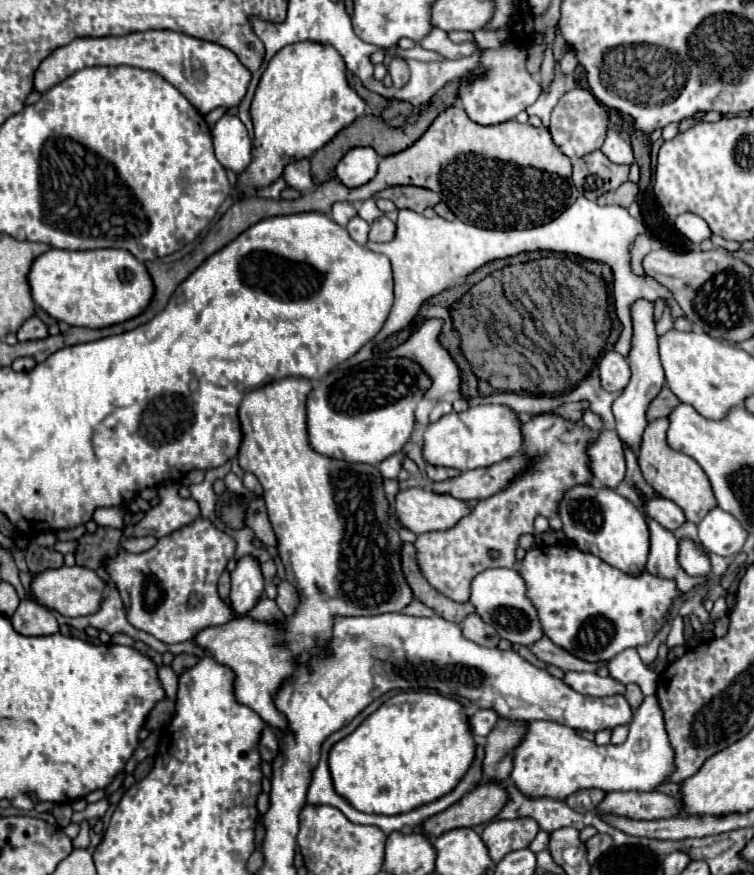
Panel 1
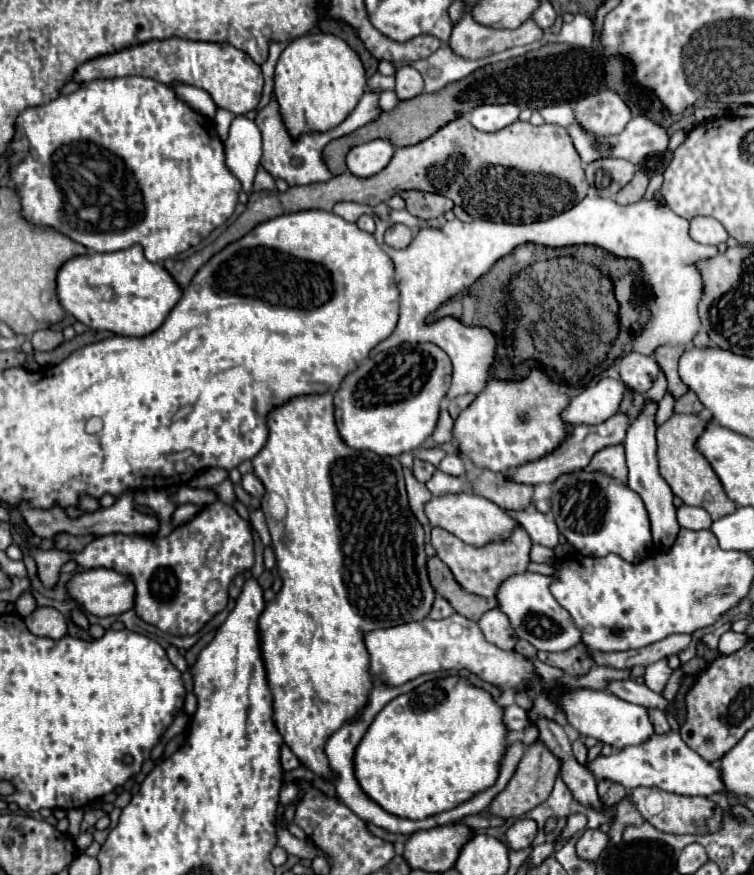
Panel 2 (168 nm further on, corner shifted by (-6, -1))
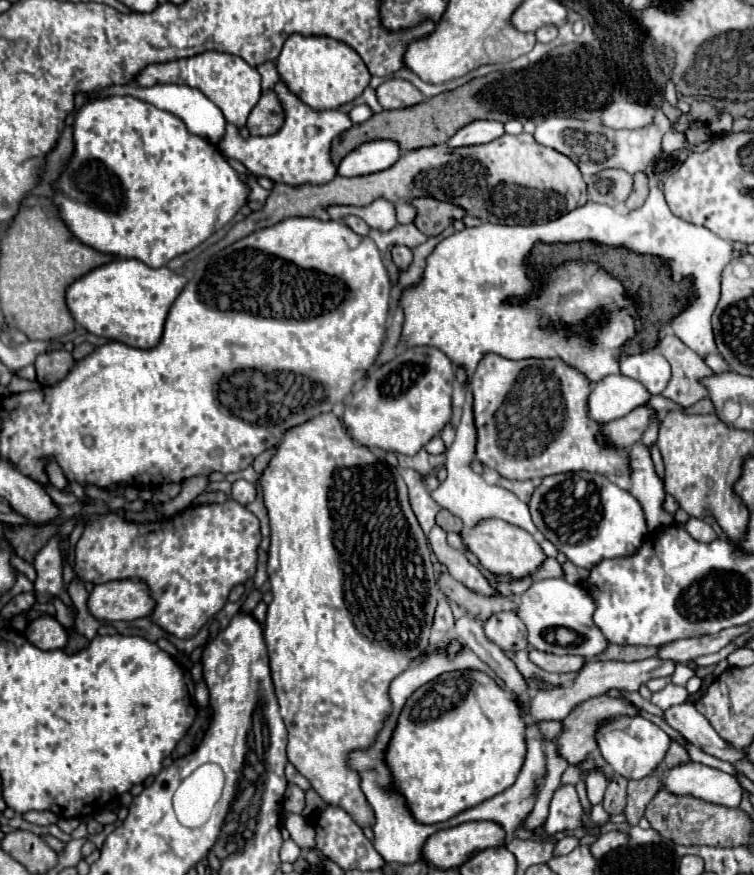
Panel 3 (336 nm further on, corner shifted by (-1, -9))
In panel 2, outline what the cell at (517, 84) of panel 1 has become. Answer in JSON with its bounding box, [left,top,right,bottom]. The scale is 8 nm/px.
[469,104,519,132]

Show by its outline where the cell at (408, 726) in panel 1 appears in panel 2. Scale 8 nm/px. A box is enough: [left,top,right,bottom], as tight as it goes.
[355,676,507,820]

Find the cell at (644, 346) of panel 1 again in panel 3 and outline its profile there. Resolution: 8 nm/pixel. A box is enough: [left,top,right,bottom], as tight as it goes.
[630,444,674,532]

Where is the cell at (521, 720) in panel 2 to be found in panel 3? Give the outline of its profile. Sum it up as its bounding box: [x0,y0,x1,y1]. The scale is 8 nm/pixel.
[538,720,564,740]

